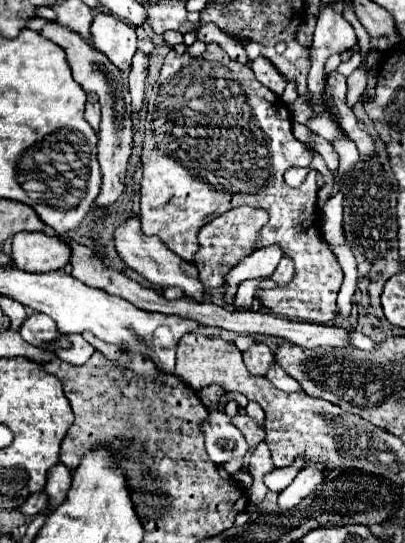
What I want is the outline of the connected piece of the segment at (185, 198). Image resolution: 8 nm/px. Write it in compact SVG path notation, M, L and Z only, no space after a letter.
M169 52L167 58L165 58L165 64L161 68L161 76L157 80L157 86L153 88L149 100L147 100L147 118L145 118L145 140L143 140L143 154L141 154L141 162L143 162L143 182L141 182L141 212L139 212L139 220L141 220L141 230L151 236L159 236L165 246L175 252L177 256L181 256L183 260L191 262L193 260L193 254L195 254L195 248L197 248L197 230L211 218L235 208L235 206L241 206L241 204L247 204L247 206L255 206L255 208L265 208L269 212L269 222L267 222L267 228L263 228L261 236L259 236L259 246L269 246L269 244L279 244L283 248L285 254L289 254L293 260L295 260L295 278L287 284L287 286L275 286L273 290L263 290L261 294L261 304L273 304L273 312L279 314L279 316L285 316L285 318L297 318L297 320L307 320L307 322L317 322L317 324L325 324L325 322L331 322L335 316L337 316L337 306L335 306L335 300L337 300L337 292L341 288L341 282L343 282L343 270L339 266L339 262L335 260L335 256L331 254L331 250L327 248L327 242L323 240L321 236L321 218L315 214L317 212L317 172L315 170L309 170L309 182L303 182L299 188L291 188L285 184L283 180L283 172L291 166L309 166L313 160L313 152L303 144L299 142L295 136L293 136L293 130L291 130L291 112L287 108L285 102L281 102L279 96L275 96L269 88L265 88L253 74L251 68L245 68L241 64L237 64L235 60L231 60L227 54L215 54L209 62L205 62L203 58L191 58L189 54L175 54L175 52Z

